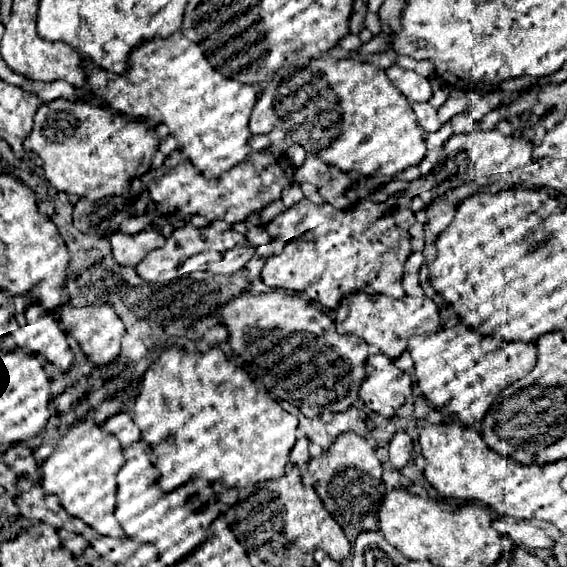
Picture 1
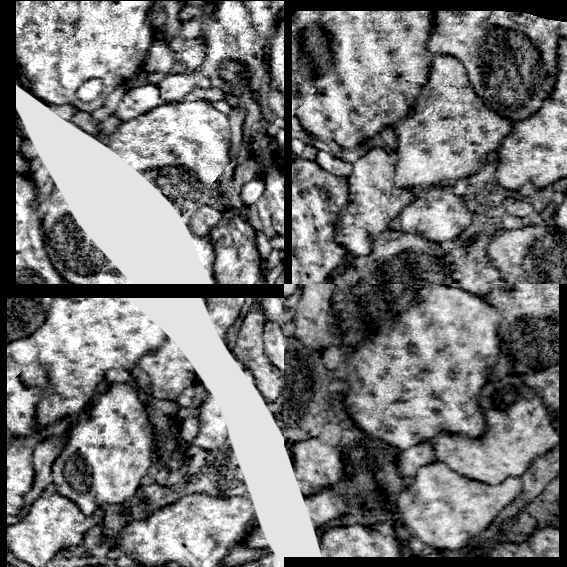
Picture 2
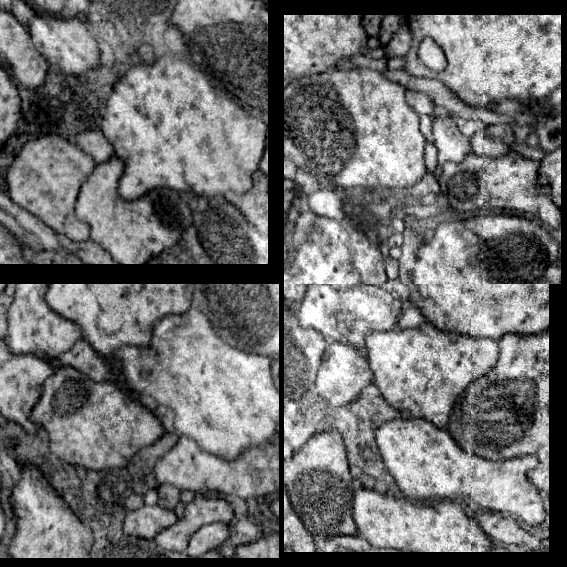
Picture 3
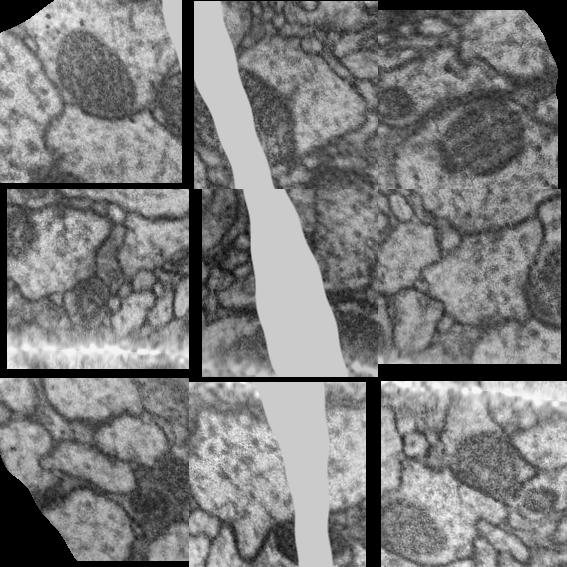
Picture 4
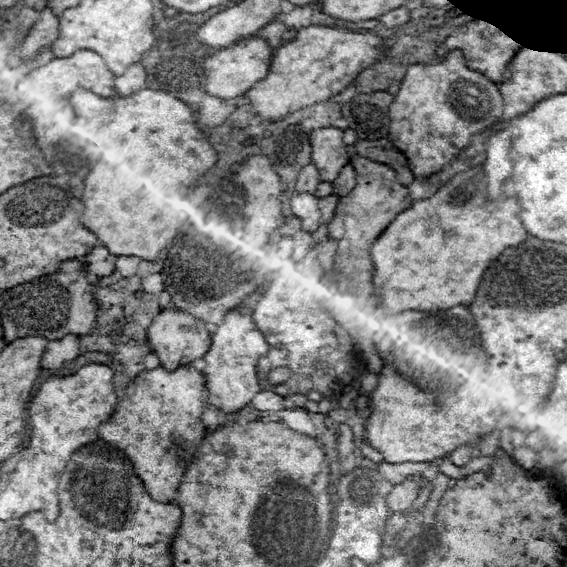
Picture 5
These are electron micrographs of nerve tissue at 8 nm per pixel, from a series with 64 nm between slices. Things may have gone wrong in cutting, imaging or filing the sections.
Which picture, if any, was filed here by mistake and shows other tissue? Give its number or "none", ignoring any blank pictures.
none

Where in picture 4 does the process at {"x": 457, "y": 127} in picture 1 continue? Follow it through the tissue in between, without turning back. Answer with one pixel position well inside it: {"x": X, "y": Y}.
{"x": 387, "y": 57}

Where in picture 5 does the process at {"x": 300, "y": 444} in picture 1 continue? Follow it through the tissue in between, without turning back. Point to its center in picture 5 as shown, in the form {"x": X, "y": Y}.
{"x": 99, "y": 262}

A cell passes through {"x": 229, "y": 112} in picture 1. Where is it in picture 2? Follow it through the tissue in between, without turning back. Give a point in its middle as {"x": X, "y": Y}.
{"x": 102, "y": 325}

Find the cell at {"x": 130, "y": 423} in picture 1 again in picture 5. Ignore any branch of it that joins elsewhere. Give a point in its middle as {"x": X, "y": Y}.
{"x": 134, "y": 78}

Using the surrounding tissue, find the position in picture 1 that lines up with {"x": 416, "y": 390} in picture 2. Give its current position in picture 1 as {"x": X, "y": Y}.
{"x": 193, "y": 423}

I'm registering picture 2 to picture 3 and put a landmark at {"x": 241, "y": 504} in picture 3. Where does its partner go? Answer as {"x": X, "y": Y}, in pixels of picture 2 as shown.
{"x": 253, "y": 304}

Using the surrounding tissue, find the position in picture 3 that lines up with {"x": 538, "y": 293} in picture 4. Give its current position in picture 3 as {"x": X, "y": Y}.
{"x": 464, "y": 414}

